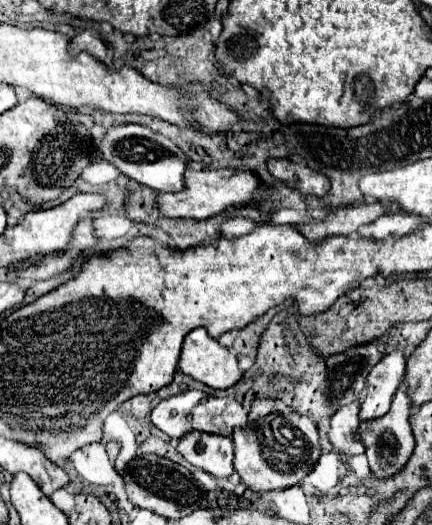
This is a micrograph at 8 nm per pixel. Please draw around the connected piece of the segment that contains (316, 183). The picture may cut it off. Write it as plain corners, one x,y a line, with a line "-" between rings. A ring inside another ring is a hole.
270,160
268,170
288,186
298,188
302,194
324,196
328,192
328,178
304,164
294,164
290,160

